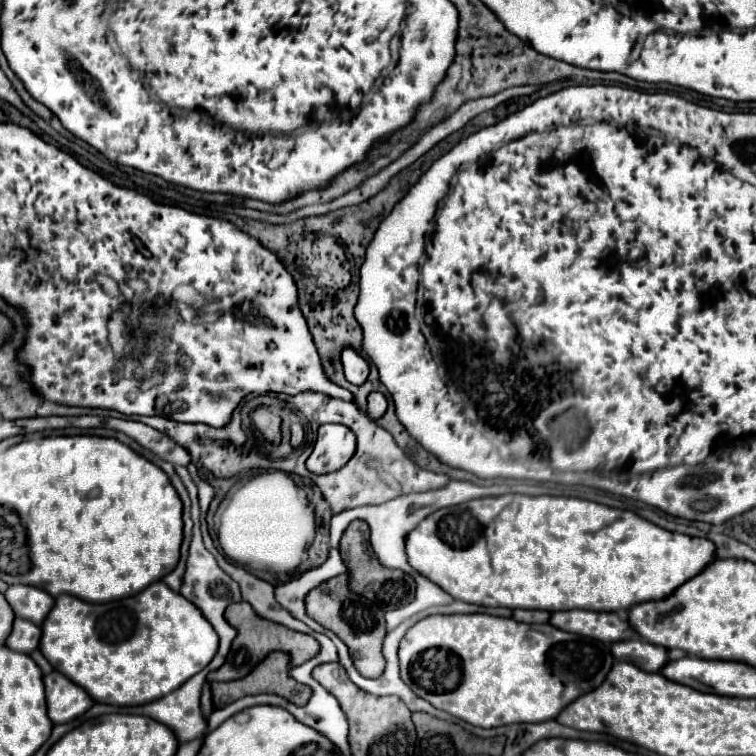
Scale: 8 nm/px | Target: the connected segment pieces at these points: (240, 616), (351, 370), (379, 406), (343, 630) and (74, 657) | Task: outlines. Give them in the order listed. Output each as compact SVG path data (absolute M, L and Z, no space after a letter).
M236 602L236 604L230 604L224 612L224 618L228 624L232 624L232 628L236 628L236 638L232 642L232 648L226 656L226 662L208 674L208 682L230 682L230 680L240 680L244 678L248 672L252 672L252 668L264 660L264 656L268 656L270 652L274 650L280 650L280 652L286 652L290 656L290 664L292 666L300 666L304 664L304 660L310 660L316 652L318 652L318 642L308 636L308 634L302 634L302 632L294 632L294 630L288 630L284 626L278 626L278 624L272 624L260 616L256 616L256 612L252 612L252 606L248 602Z
M344 348L342 352L342 364L344 364L344 374L346 380L352 384L364 384L370 372L368 362L364 360L364 356L360 356L354 348Z
M370 392L368 396L368 416L372 420L380 418L386 412L386 398L382 392Z
M340 574L336 578L322 582L312 592L306 594L304 602L306 602L306 614L324 628L332 630L348 646L350 658L364 678L380 676L380 672L384 670L384 656L380 652L386 632L384 612L366 598L356 596L348 590L348 574Z
M156 582L136 596L108 604L88 604L74 596L58 596L42 624L40 650L56 672L84 688L94 702L140 706L174 692L188 676L200 672L216 654L216 644L216 632L212 632L208 620L196 612L196 606L188 604L184 596L170 590L164 582Z

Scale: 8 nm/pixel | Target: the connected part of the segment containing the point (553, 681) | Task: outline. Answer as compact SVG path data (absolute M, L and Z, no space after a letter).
M490 614L428 616L400 640L400 678L434 708L472 726L546 722L576 696L602 684L614 664L610 646L556 630L550 624L522 624Z

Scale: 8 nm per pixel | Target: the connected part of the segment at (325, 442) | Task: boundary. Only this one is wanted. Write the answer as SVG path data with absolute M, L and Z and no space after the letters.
M324 424L318 428L318 438L306 468L312 474L330 474L348 464L356 452L356 434L340 424Z

